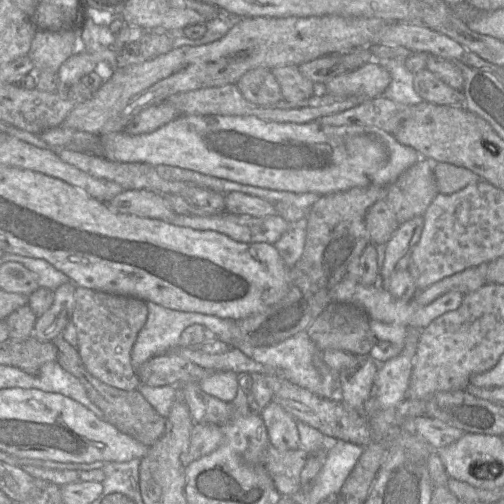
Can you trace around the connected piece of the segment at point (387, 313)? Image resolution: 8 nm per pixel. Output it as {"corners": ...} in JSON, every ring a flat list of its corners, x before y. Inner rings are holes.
{"corners":[[345,278,329,291,330,302,351,304,364,310,370,319,418,330,424,329,439,316,459,308,463,298,464,295,460,292,452,291,423,306,415,303,414,300,404,301,393,297,380,283,373,286,364,286,359,282,352,282]]}

